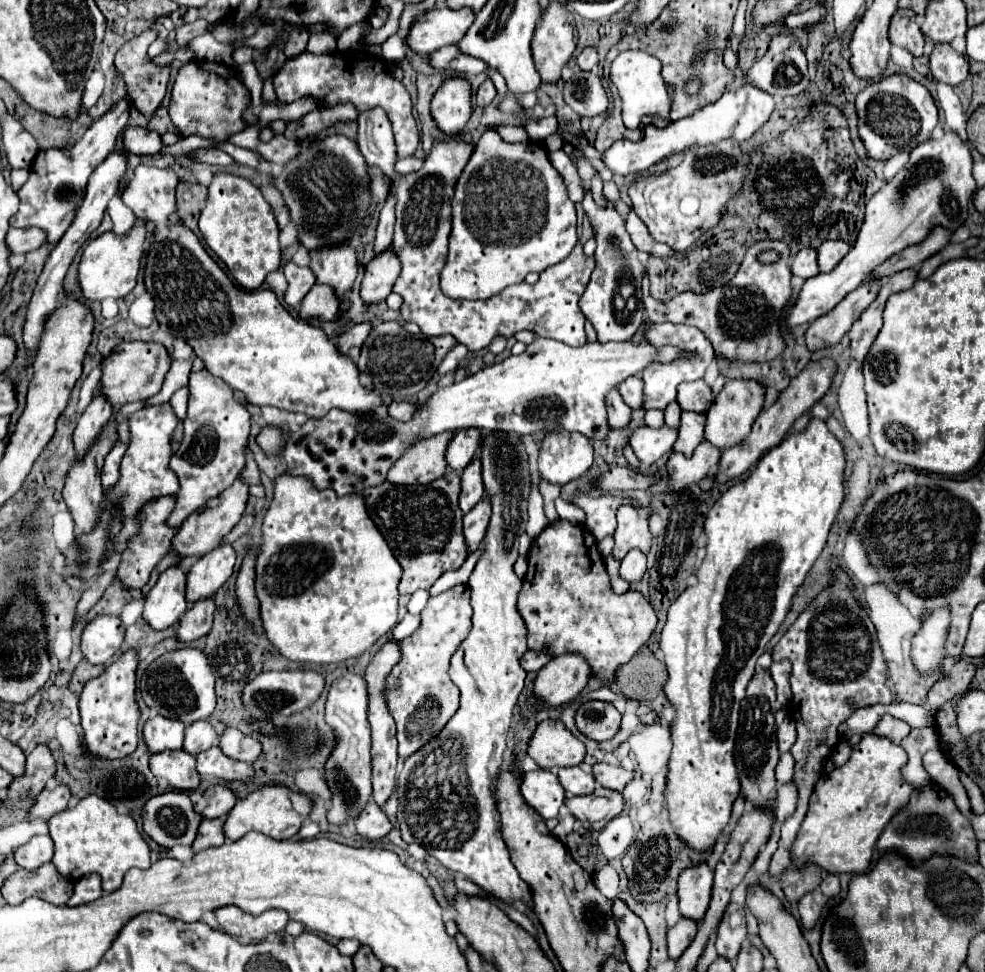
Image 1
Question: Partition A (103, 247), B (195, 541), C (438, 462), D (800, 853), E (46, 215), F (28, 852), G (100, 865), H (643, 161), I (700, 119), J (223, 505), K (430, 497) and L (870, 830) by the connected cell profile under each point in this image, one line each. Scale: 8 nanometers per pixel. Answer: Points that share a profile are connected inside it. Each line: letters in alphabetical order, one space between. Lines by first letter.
A
B J
C
D L
E
F
G
H I
K

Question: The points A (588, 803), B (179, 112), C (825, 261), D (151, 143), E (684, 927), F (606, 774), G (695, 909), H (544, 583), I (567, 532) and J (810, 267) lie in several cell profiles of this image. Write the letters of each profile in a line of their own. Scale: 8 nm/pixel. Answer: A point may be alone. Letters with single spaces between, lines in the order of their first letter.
A
B
C
D
E
F
G
H I
J

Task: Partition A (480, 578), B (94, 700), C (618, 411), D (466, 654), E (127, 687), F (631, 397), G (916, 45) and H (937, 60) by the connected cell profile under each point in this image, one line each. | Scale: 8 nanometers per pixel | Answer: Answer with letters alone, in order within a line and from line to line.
A D
B E
C
F
G
H

